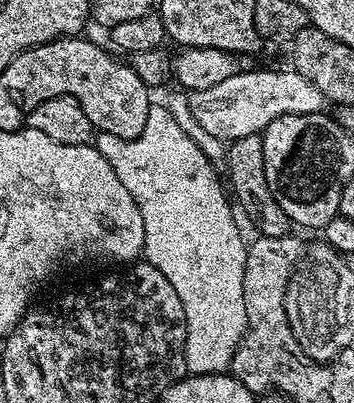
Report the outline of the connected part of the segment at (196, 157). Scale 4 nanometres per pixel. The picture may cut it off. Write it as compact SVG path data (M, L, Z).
M156 105L149 106L146 129L137 139L123 139L122 137L114 137L114 133L101 131L95 136L94 146L97 151L102 153L102 157L106 157L106 161L110 161L114 173L118 173L118 181L122 181L122 185L126 185L127 191L130 192L130 197L134 197L134 201L138 205L138 213L142 213L142 225L144 226L143 258L150 265L154 265L154 269L158 269L158 273L162 273L162 277L166 277L166 281L170 281L170 285L174 285L174 293L178 293L178 301L182 301L182 309L186 313L184 360L186 361L187 374L215 375L223 372L231 364L232 355L236 352L236 348L240 346L241 341L243 341L244 332L248 330L246 301L244 300L244 290L242 289L242 277L244 276L244 266L246 265L246 253L248 249L246 239L240 236L240 227L236 224L235 217L232 216L234 207L230 202L229 196L226 194L221 176L219 179L212 172L212 167L214 167L213 160L206 157L206 153L202 148L184 132L182 125L178 125L178 121L174 121L174 117L164 105L159 105L159 107L156 107Z

